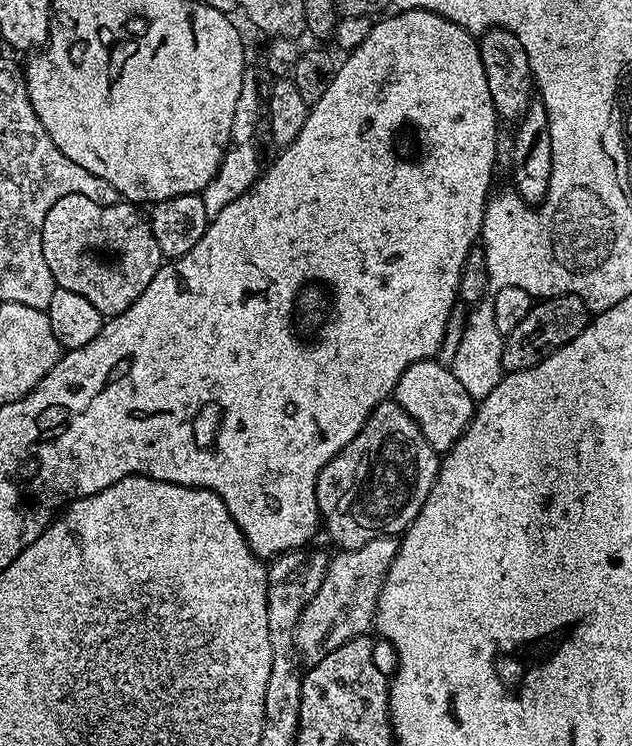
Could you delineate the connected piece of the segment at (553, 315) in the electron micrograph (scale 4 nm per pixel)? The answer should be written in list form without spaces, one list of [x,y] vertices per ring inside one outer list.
[[[549,296],[533,303],[530,314],[526,314],[522,323],[514,326],[514,330],[510,330],[510,334],[504,337],[502,366],[505,373],[532,368],[562,346],[574,342],[574,338],[578,338],[578,334],[582,334],[582,330],[588,325],[589,319],[589,305],[577,296]]]

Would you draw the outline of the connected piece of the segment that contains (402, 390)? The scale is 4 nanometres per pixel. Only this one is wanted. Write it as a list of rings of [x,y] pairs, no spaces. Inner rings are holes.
[[[439,359],[419,360],[404,371],[396,383],[395,403],[419,426],[426,442],[438,454],[448,452],[468,428],[474,411],[474,401],[466,394],[462,382],[454,378],[451,367],[439,364]]]

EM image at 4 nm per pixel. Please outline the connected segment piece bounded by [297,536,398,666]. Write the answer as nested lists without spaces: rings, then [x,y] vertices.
[[[379,536],[361,548],[337,551],[337,556],[329,559],[326,578],[322,578],[318,594],[314,594],[300,615],[297,628],[298,652],[305,665],[316,664],[326,658],[326,654],[338,650],[338,646],[350,642],[355,636],[365,635],[373,627],[378,598],[396,557],[397,547],[397,537]]]

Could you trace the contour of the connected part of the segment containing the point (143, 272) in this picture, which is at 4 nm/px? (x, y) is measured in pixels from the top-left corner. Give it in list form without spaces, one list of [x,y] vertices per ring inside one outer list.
[[[80,194],[58,198],[58,202],[50,206],[50,214],[46,214],[42,230],[42,254],[46,258],[46,266],[50,266],[54,274],[57,288],[82,294],[82,298],[94,302],[97,310],[108,318],[118,316],[129,308],[140,297],[142,290],[150,286],[162,263],[160,247],[152,233],[149,217],[139,211],[143,212],[132,202],[101,202]]]

